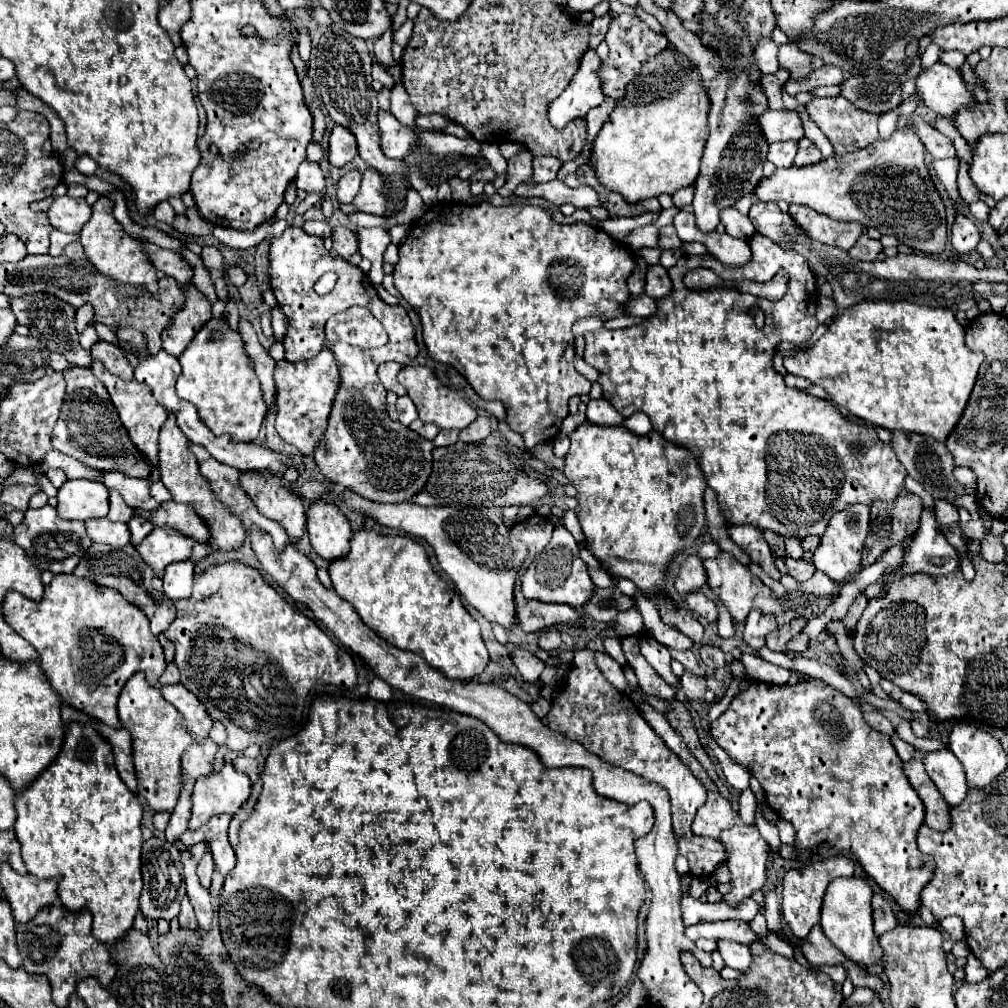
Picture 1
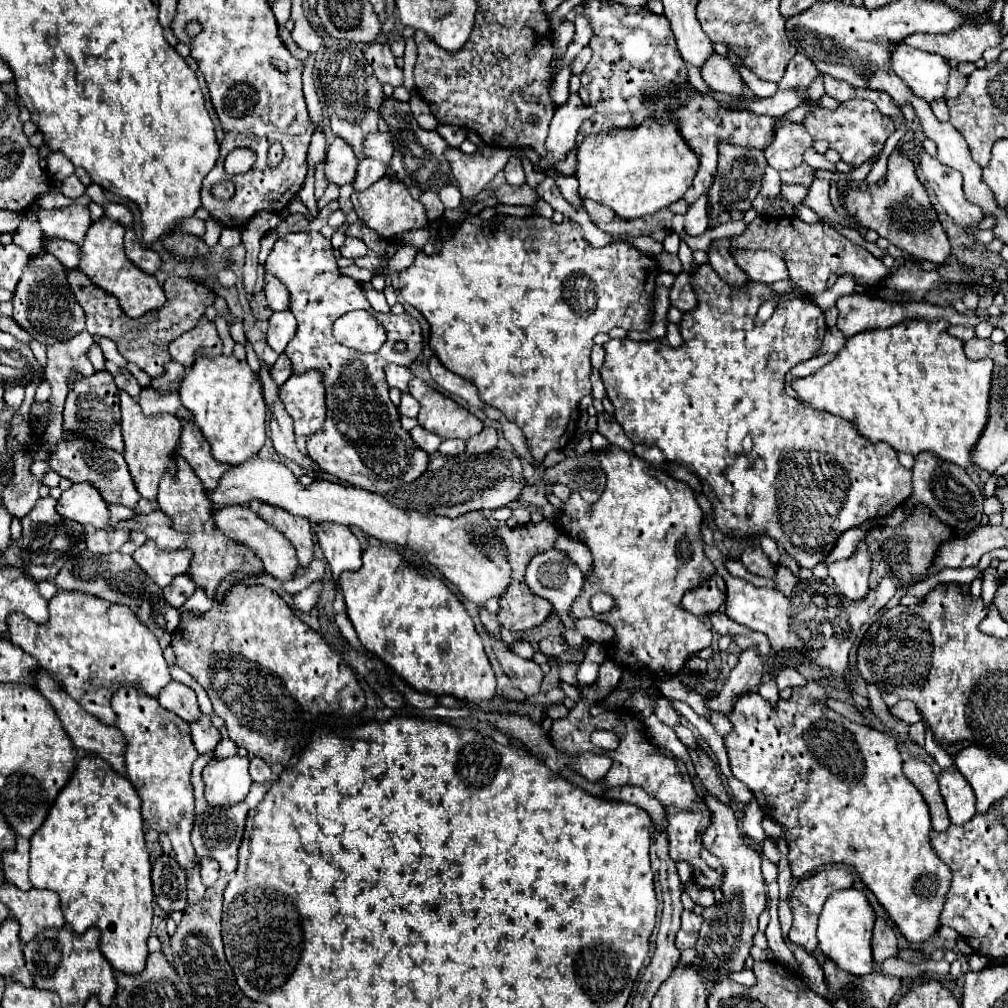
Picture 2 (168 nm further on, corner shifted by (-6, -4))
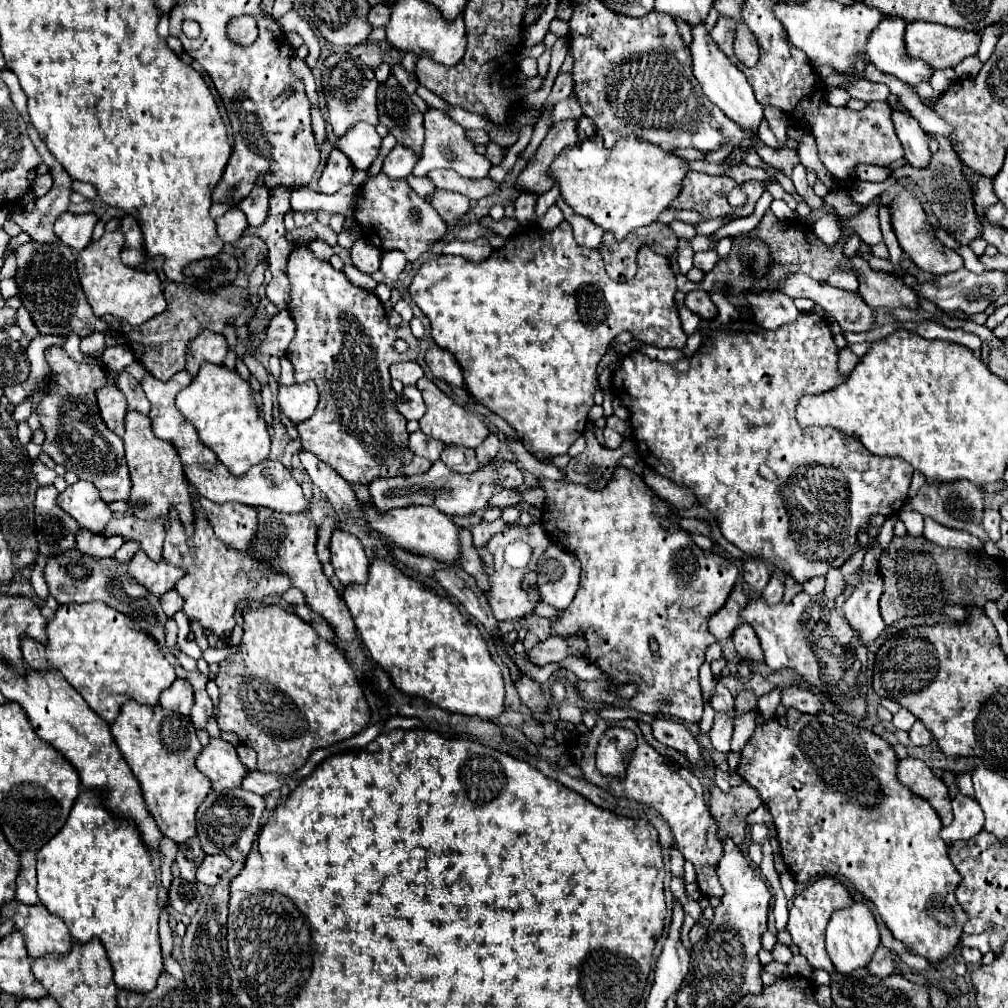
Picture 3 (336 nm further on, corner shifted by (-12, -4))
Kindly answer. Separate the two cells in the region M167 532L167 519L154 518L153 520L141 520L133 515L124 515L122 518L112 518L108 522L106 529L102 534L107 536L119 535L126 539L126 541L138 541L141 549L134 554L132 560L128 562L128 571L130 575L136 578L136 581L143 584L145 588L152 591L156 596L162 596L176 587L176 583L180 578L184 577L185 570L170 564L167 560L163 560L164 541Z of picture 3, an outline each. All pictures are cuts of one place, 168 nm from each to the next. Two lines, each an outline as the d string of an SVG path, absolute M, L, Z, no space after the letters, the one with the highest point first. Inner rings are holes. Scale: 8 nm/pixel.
M124 515L122 518L113 517L102 534L119 535L126 541L138 541L141 550L148 554L150 560L160 562L163 559L166 532L167 519L165 518L141 520L133 515Z
M141 549L128 562L128 571L136 581L158 597L175 588L176 583L185 575L185 570L170 564L167 560L150 560L148 554Z

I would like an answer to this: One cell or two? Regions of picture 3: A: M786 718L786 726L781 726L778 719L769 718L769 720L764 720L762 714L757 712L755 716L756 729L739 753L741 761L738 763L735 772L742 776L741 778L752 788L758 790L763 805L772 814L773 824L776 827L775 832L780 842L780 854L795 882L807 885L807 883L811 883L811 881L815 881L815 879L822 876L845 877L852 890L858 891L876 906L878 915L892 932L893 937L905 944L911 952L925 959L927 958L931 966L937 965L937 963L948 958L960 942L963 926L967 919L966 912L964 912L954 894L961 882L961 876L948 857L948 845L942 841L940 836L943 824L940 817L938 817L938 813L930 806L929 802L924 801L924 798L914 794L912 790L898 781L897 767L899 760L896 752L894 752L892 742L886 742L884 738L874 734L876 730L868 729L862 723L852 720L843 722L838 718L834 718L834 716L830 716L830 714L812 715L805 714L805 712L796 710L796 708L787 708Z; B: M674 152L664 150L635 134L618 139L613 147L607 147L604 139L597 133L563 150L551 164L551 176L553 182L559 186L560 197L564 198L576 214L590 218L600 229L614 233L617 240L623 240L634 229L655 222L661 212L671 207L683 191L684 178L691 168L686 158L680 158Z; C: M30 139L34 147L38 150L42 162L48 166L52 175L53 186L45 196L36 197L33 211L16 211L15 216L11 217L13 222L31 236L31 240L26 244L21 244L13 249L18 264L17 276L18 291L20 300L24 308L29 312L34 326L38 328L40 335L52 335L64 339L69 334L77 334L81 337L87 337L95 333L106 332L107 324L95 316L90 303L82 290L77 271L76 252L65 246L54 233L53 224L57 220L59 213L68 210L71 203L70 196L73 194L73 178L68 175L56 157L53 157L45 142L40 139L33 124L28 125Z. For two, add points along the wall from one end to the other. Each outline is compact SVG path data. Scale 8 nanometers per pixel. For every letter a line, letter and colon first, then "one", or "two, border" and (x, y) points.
A: one
B: one
C: two, border (31, 239), (45, 243), (60, 243)

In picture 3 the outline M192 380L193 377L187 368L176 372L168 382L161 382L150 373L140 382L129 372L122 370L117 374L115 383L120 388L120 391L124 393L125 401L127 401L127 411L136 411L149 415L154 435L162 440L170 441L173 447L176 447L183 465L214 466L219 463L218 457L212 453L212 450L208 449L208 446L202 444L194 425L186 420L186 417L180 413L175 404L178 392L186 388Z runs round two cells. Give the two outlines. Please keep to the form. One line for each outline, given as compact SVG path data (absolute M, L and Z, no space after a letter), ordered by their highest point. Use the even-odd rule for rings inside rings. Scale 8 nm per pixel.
M187 368L176 372L168 382L161 382L150 373L144 377L141 385L142 389L144 389L145 397L148 398L151 405L149 418L152 424L152 431L154 431L154 435L157 436L157 438L170 441L173 447L176 447L180 456L180 461L182 461L183 465L214 466L219 463L218 457L216 454L212 453L212 450L208 449L208 446L202 444L194 425L186 420L186 417L180 413L180 410L178 410L175 404L178 392L186 388L192 380L193 377L190 375L190 371L187 370Z
M125 370L117 374L115 381L120 391L124 393L125 401L127 401L127 411L136 411L149 415L151 410L150 401L145 397L144 389L142 389L141 382L134 378L129 372Z

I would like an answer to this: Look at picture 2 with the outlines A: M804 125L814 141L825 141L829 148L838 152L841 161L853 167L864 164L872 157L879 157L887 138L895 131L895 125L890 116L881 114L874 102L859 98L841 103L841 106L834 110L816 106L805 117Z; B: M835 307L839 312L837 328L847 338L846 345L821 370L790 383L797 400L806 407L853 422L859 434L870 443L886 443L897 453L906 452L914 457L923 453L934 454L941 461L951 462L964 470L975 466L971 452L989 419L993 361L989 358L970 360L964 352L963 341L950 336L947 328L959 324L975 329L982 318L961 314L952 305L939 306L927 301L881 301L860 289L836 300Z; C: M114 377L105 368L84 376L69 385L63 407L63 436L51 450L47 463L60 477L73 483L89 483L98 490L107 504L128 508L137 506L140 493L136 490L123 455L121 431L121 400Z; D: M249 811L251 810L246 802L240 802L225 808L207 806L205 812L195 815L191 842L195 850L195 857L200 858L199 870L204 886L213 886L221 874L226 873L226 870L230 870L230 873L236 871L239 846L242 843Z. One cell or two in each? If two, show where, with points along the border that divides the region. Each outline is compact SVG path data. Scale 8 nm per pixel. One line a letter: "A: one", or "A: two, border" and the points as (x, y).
A: one
B: two, border (949, 324), (944, 320), (905, 319), (890, 327), (860, 331), (847, 338)
C: two, border (64, 432), (81, 432), (95, 441), (122, 453)
D: two, border (200, 858), (202, 856), (212, 857), (218, 863), (222, 872)

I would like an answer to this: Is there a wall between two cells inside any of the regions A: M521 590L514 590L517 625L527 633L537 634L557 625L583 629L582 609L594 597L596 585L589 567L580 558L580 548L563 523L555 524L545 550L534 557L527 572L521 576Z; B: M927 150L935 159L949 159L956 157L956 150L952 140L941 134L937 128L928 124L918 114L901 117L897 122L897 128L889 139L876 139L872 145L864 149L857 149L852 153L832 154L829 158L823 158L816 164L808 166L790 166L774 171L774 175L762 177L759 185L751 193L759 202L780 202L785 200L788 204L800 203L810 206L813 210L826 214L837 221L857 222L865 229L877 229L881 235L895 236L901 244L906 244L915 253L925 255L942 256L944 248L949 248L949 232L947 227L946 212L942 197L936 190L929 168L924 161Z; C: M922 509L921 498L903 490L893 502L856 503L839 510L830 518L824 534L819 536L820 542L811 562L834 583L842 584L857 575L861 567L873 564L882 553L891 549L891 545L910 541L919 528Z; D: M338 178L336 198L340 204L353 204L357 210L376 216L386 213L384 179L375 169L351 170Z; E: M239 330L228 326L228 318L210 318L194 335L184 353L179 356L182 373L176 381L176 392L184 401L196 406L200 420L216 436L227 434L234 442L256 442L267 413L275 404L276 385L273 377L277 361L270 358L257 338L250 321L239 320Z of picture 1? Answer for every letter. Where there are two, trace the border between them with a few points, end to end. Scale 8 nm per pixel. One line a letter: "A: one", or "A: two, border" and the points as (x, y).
A: two, border (521, 589), (526, 598), (567, 604), (580, 610)
B: two, border (897, 127), (902, 127), (910, 120), (915, 125), (916, 133), (925, 149)
C: two, border (869, 505), (868, 531), (862, 548), (861, 566)
D: two, border (362, 169), (359, 189), (353, 198), (353, 203)
E: two, border (239, 330), (244, 342), (244, 349), (252, 360), (263, 399), (269, 409)

